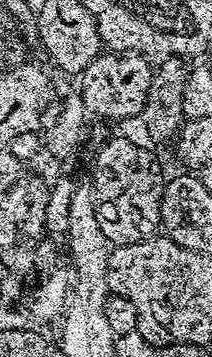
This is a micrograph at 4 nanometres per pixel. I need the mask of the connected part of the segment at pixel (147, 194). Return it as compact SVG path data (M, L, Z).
M115 138L95 158L95 211L101 232L115 246L137 244L156 237L160 229L159 209L165 185L159 162L143 146L127 138Z

